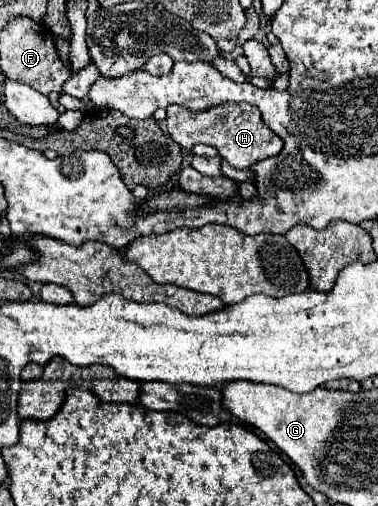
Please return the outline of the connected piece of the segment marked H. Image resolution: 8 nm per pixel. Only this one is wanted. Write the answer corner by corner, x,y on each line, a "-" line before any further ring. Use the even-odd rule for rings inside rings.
225,102
201,112
171,104
167,108
167,132
179,146
187,150
191,150
199,142
217,148
221,158
225,158
233,168
249,168
255,162
277,156
283,148
283,140
271,128
265,126
259,116
259,110
247,102

